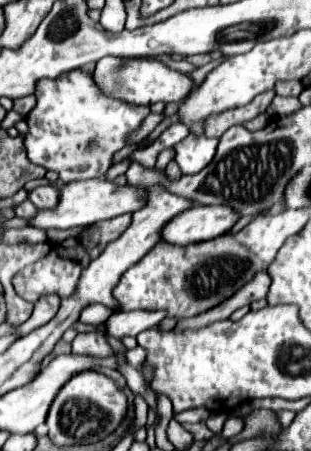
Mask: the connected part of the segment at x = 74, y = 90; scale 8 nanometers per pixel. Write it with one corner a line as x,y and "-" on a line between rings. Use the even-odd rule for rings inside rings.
82,70
68,72
58,80
40,80
34,96
36,106
26,116
26,156
32,164
56,172
64,184
72,180
102,178
110,170
114,154
126,146
126,138
138,130
150,114
148,106
124,104
102,96
92,74

